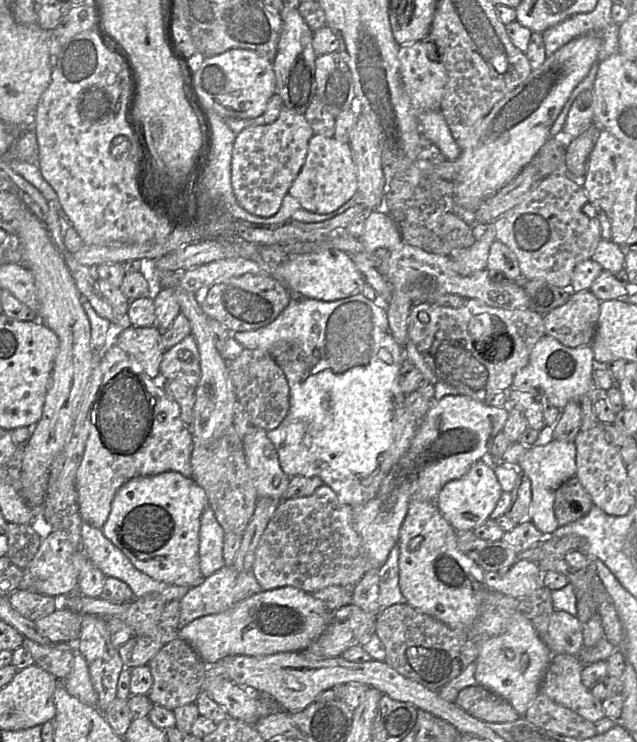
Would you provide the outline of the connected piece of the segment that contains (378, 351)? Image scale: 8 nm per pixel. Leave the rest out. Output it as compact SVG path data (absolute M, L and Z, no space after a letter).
M362 294L331 302L318 301L306 297L290 298L286 308L272 323L253 331L234 332L231 335L244 348L251 350L262 350L270 353L270 349L278 342L287 342L291 346L290 361L285 366L280 367L289 386L290 408L282 423L276 429L267 431L267 437L277 451L283 472L289 477L320 478L323 484L335 492L339 500L350 507L362 505L374 498L384 479L409 448L420 421L415 419L405 408L406 395L398 384L399 371L405 360L405 350L404 346L399 345L393 338L388 324L386 309L375 305L373 301L370 301Z

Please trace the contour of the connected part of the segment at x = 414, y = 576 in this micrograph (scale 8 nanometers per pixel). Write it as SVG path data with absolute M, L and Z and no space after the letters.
M415 500L410 503L398 544L399 586L407 604L453 629L468 629L472 626L490 589L484 583L484 570L458 549L456 531L443 517L435 502Z

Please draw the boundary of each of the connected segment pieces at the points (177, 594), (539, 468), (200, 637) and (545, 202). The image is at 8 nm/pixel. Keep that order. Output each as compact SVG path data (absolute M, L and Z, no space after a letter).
M82 523L80 535L83 544L83 553L86 557L106 577L114 577L126 583L131 588L135 598L140 598L148 594L160 594L169 603L171 601L180 601L188 592L189 588L186 586L160 582L137 570L124 553L103 534L101 529L92 527L88 523Z
M550 439L546 444L534 444L518 461L518 470L531 481L531 521L536 528L550 536L558 527L553 505L556 490L568 479L576 475L577 449L573 441Z
M281 587L260 591L243 599L230 609L219 614L197 618L178 631L179 639L189 644L206 665L234 655L266 656L280 652L299 652L306 650L329 625L333 612L312 594L294 587Z
M555 173L543 178L519 204L493 222L496 240L507 245L515 253L524 279L545 280L555 286L570 289L574 269L579 263L591 259L602 238L598 221L584 212L584 206L588 202L580 181L566 173Z

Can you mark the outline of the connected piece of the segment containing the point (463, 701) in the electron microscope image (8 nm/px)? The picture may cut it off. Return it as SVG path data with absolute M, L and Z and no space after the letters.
M480 685L462 689L455 703L468 714L485 722L505 723L520 718L508 701Z

